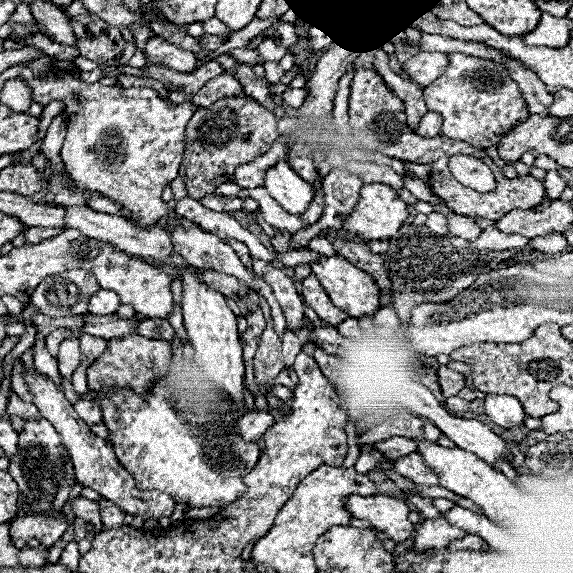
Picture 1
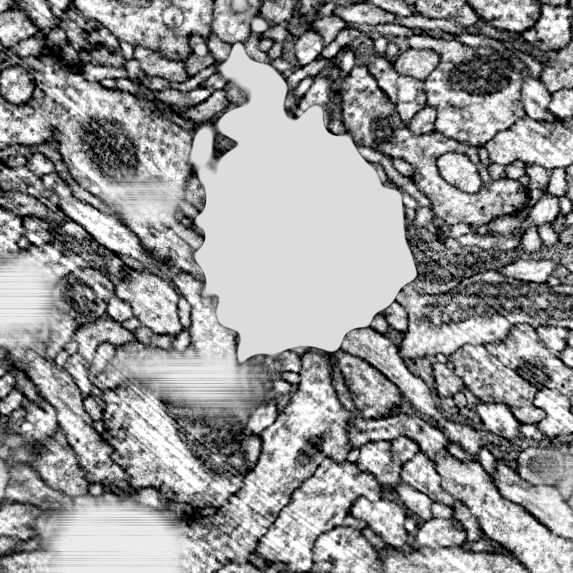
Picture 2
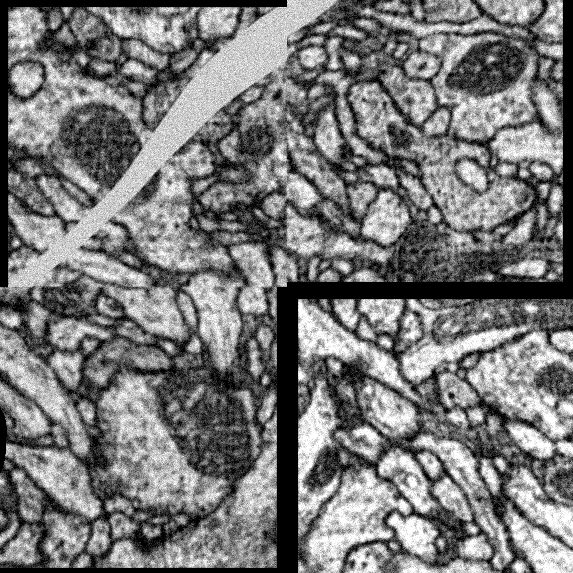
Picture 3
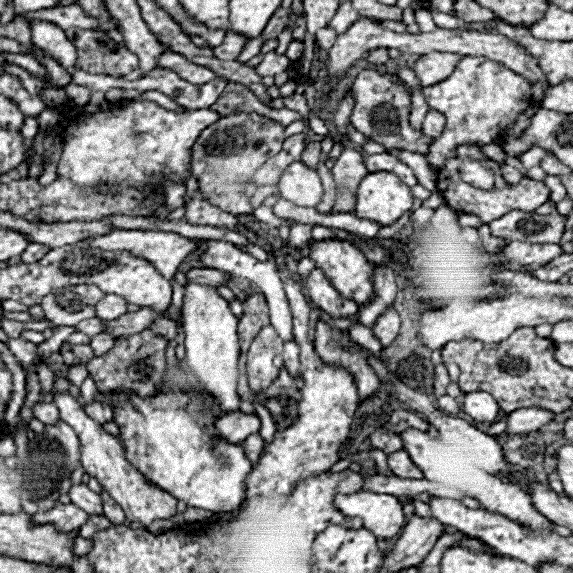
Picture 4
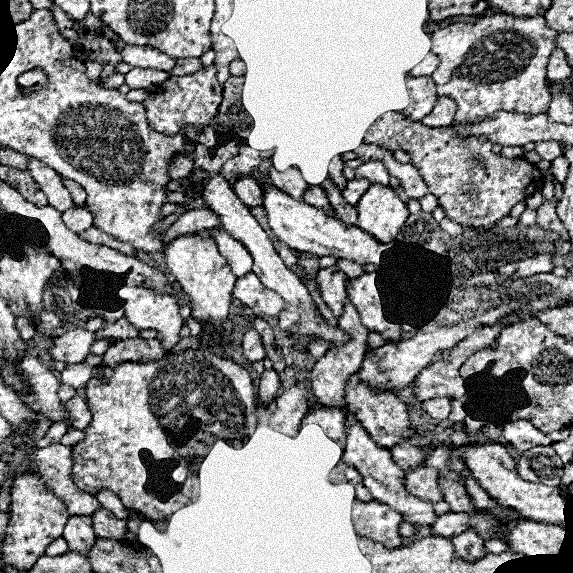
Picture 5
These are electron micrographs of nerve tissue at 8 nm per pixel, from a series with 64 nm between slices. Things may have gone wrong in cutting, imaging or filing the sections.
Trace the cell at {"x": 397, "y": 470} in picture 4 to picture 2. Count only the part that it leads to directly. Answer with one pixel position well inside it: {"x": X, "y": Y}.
{"x": 420, "y": 474}

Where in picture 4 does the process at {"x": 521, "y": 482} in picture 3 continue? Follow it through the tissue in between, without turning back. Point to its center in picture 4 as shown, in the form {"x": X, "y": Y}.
{"x": 563, "y": 511}

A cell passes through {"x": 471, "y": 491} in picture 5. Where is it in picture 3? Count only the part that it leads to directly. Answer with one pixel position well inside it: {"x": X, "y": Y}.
{"x": 488, "y": 471}

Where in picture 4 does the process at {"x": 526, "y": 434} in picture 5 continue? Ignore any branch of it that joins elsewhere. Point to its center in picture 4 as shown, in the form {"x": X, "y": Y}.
{"x": 479, "y": 405}

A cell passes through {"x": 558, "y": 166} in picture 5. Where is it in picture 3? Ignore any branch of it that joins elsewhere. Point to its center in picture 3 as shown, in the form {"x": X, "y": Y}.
{"x": 556, "y": 200}

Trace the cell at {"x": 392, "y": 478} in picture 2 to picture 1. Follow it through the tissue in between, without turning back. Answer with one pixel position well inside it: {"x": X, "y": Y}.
{"x": 371, "y": 459}

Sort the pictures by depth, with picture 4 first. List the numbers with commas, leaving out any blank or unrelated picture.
4, 1, 2, 3, 5

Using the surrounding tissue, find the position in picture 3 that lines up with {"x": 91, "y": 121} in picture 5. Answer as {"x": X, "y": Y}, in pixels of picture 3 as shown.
{"x": 89, "y": 120}

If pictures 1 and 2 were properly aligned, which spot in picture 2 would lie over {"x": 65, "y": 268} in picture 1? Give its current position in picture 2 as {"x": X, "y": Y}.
{"x": 81, "y": 270}

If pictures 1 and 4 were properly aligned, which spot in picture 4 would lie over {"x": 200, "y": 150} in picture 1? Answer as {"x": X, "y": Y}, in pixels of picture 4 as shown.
{"x": 214, "y": 158}

